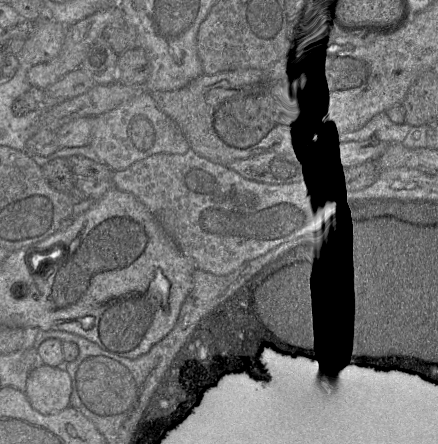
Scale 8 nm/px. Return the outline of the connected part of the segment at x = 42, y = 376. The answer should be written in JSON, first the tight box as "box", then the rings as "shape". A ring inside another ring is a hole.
{"box":[25,363,71,414],"shape":[[[38,363],[28,372],[25,394],[42,414],[59,412],[70,405],[71,378],[64,367]]]}

